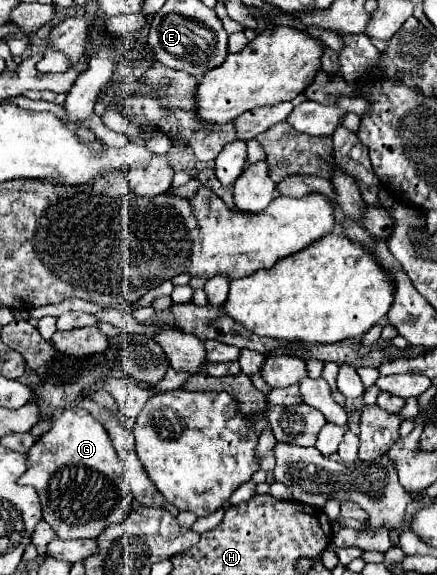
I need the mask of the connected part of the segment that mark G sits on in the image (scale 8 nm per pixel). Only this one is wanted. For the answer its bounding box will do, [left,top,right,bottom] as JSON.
[17,407,133,539]

